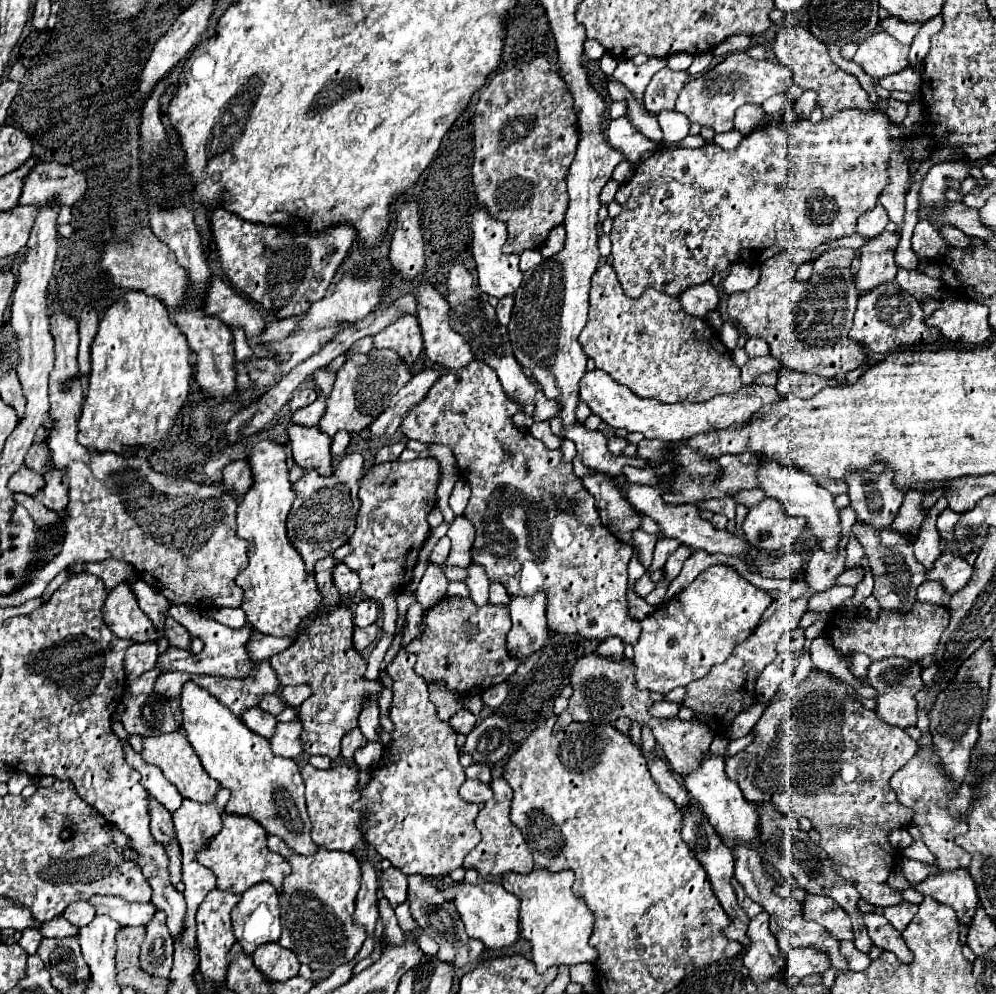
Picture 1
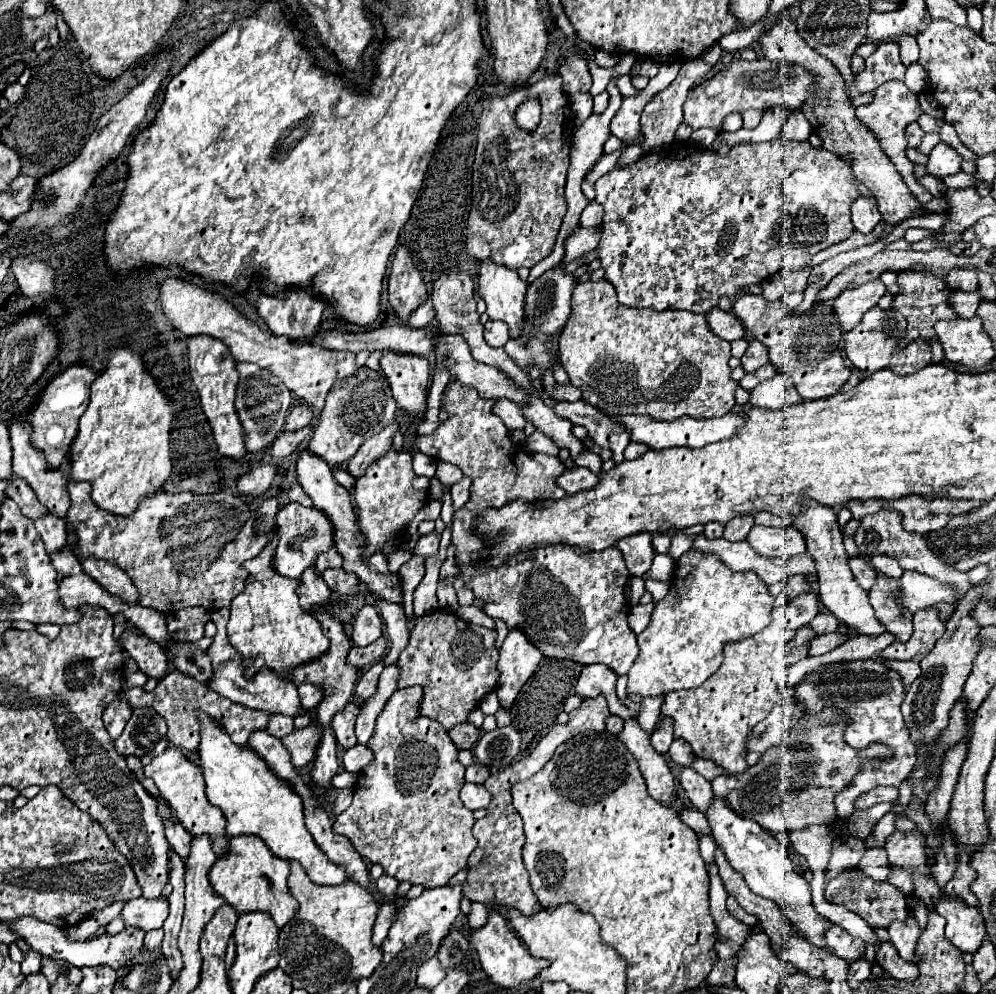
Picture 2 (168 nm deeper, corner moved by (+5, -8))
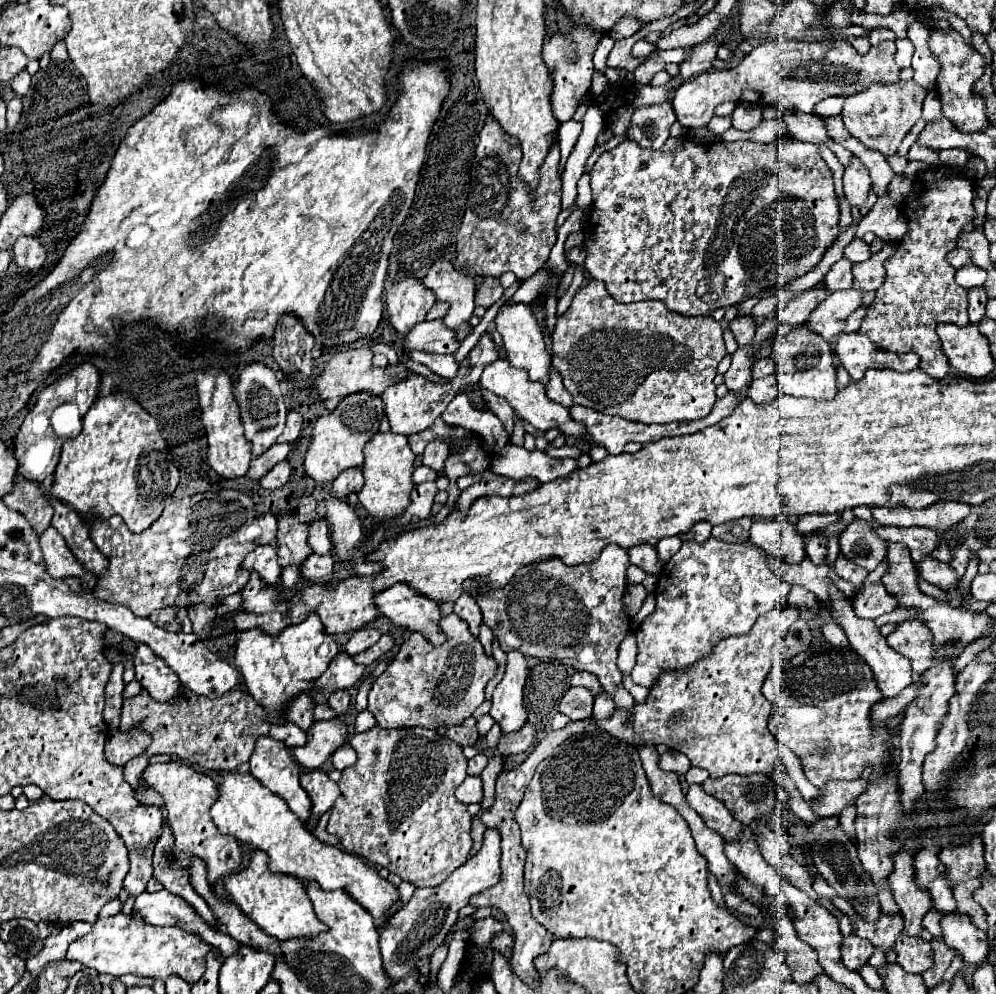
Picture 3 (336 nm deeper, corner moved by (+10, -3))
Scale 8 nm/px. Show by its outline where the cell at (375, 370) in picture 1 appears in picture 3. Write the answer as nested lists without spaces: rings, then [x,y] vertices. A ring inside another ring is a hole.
[[[366,392],[346,396],[334,412],[316,420],[312,444],[310,444],[310,448],[306,452],[306,460],[304,460],[306,474],[310,478],[314,478],[316,484],[324,486],[324,484],[330,484],[336,478],[336,474],[340,474],[348,468],[362,468],[362,464],[364,464],[362,448],[378,432],[378,424],[382,418],[384,418],[382,398],[366,394]]]

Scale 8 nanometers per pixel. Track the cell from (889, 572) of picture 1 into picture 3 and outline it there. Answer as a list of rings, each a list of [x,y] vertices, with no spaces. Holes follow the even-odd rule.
[[[902,622],[896,632],[888,638],[888,646],[910,660],[912,672],[922,676],[928,668],[934,666],[932,662],[932,632],[924,628],[922,622]]]

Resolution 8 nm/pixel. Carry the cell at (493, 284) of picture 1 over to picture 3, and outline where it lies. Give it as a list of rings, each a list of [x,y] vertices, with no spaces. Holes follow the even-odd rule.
[[[504,304],[500,308],[500,312],[496,314],[496,330],[502,334],[504,338],[504,348],[506,348],[506,356],[508,356],[508,362],[514,366],[514,368],[520,368],[520,370],[526,370],[528,372],[528,380],[532,382],[542,382],[546,384],[550,380],[550,368],[552,368],[552,358],[546,350],[546,342],[544,342],[544,336],[542,336],[542,330],[540,330],[540,324],[536,320],[536,316],[532,314],[530,306],[526,304]]]

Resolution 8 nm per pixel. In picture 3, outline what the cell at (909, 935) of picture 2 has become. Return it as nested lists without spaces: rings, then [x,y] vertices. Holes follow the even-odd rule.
[[[900,934],[896,942],[896,954],[898,954],[898,964],[910,974],[922,974],[930,966],[934,966],[932,944],[922,938]]]

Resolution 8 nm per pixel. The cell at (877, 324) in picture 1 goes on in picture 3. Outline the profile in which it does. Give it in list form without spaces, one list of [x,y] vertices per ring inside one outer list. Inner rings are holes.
[[[854,332],[854,334],[840,334],[836,340],[836,356],[850,374],[852,380],[860,380],[868,368],[890,368],[896,372],[910,372],[918,368],[920,358],[912,352],[908,354],[894,354],[878,348],[876,344],[868,342],[868,336]]]

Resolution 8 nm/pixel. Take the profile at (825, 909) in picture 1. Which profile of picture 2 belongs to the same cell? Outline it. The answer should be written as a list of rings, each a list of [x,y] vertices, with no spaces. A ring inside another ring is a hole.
[[[835,923],[831,925],[829,931],[825,931],[825,943],[827,943],[827,949],[831,953],[839,955],[841,959],[845,959],[849,963],[855,961],[855,959],[859,959],[865,953],[863,939],[849,935],[843,927],[839,927]]]

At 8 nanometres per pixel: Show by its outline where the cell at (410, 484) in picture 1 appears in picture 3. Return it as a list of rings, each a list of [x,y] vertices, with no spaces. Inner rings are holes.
[[[376,432],[364,446],[364,456],[366,460],[364,460],[362,472],[364,472],[366,484],[358,492],[358,500],[372,514],[376,522],[392,520],[396,518],[396,514],[402,514],[410,504],[410,492],[416,486],[412,482],[416,456],[408,446],[408,438],[392,432]]]

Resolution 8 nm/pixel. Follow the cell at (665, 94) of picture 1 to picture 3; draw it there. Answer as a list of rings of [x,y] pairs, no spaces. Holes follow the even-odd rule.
[[[670,102],[634,108],[628,138],[642,148],[660,150],[670,136],[670,126],[676,122],[676,114]]]

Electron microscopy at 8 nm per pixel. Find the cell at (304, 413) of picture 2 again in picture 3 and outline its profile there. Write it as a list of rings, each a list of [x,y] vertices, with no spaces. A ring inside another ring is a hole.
[[[290,412],[286,428],[280,434],[278,442],[296,442],[298,436],[300,436],[300,432],[302,432],[302,416],[298,412]]]

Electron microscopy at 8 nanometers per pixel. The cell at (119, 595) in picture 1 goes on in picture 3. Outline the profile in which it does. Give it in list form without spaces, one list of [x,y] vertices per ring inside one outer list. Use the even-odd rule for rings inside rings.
[[[140,646],[134,656],[136,680],[142,684],[142,688],[146,688],[156,702],[172,702],[182,684],[168,664],[148,646]]]

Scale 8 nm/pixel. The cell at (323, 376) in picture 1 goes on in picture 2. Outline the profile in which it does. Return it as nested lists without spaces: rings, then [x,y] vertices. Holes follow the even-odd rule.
[[[167,277],[159,285],[159,301],[171,325],[179,329],[183,335],[211,335],[223,341],[229,347],[235,361],[255,363],[261,369],[271,371],[275,377],[279,377],[289,387],[293,395],[297,395],[299,399],[303,399],[305,403],[313,407],[321,409],[325,405],[325,397],[331,385],[339,379],[353,375],[357,369],[355,353],[333,351],[333,349],[325,349],[313,343],[293,343],[287,337],[279,337],[269,331],[263,331],[259,329],[257,323],[241,315],[219,293],[197,287],[195,283],[185,281],[181,277]]]

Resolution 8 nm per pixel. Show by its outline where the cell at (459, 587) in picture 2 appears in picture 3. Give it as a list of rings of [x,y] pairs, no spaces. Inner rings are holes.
[[[462,594],[456,602],[454,602],[454,614],[464,620],[470,628],[470,632],[474,634],[474,638],[478,638],[480,632],[480,624],[482,624],[482,612],[478,608],[478,604],[474,602],[474,598],[470,594]]]

